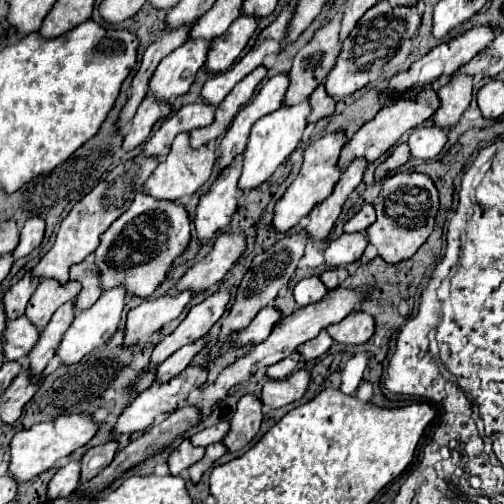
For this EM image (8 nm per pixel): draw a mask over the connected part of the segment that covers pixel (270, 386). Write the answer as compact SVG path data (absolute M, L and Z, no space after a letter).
M306 369L292 373L284 381L268 381L262 387L260 401L262 401L262 405L268 405L272 409L284 407L292 401L298 401L304 395L308 383L310 383L310 373Z

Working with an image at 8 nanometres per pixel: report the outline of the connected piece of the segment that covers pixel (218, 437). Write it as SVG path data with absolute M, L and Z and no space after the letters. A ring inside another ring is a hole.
M220 421L218 425L212 425L212 427L208 427L208 429L202 429L202 431L194 433L194 435L190 437L190 443L192 443L194 447L208 447L208 445L212 445L212 443L222 441L224 435L228 433L228 429L230 429L230 423L228 423L228 421Z

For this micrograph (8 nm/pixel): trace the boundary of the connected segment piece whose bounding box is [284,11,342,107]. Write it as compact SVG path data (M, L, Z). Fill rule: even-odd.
M338 11L326 25L322 25L314 37L298 51L298 55L294 57L294 63L292 63L292 69L288 71L288 79L290 79L290 85L288 85L288 91L286 91L286 97L284 97L284 105L296 105L300 101L306 101L312 91L326 79L326 75L330 73L330 69L334 67L336 63L336 55L340 53L340 41L338 41L338 33L340 33L340 19L342 19L342 11Z

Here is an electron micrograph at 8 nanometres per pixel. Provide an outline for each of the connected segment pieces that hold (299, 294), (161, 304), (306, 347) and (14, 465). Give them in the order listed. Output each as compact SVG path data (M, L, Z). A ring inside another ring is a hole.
M308 277L298 281L298 285L294 287L294 299L298 303L298 307L306 307L310 303L320 301L324 295L328 293L328 289L318 281L318 277Z
M180 291L180 293L166 293L162 297L144 301L136 309L128 313L126 321L126 335L124 335L124 345L134 345L142 337L158 331L172 319L176 319L184 307L192 301L194 293L192 291Z
M324 331L324 333L320 333L320 337L314 337L312 341L300 345L298 353L300 353L304 359L312 361L312 359L316 359L316 357L322 357L322 355L330 349L330 345L332 345L332 337Z
M62 413L56 415L50 421L42 421L26 431L20 431L14 435L12 445L10 445L10 475L18 483L26 483L28 479L48 471L58 459L68 457L76 449L84 447L98 431L100 423L94 421L92 415L82 415L82 413Z

